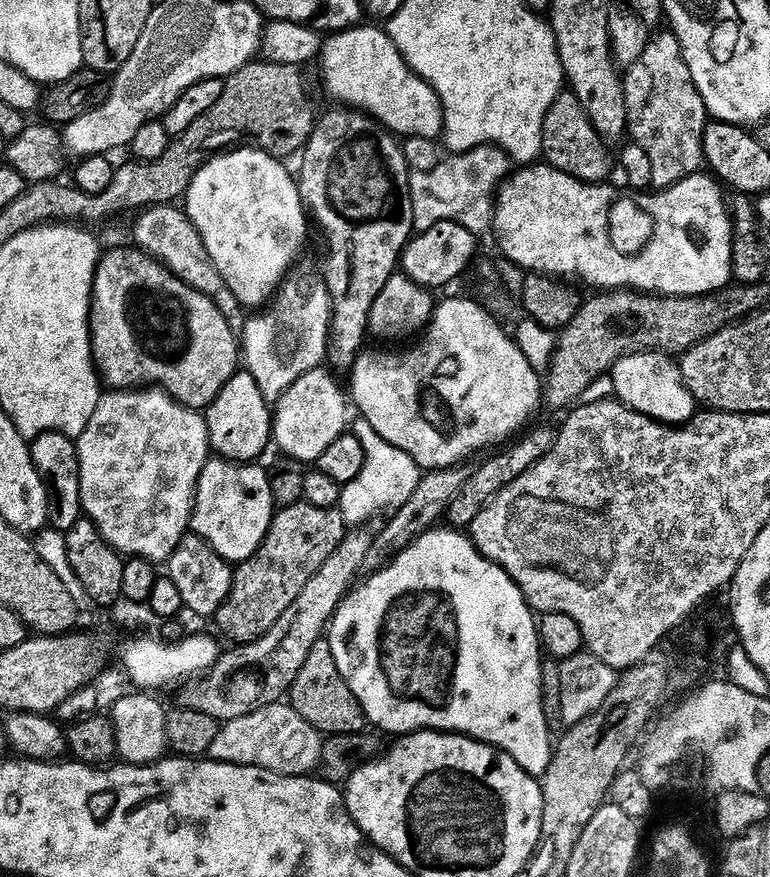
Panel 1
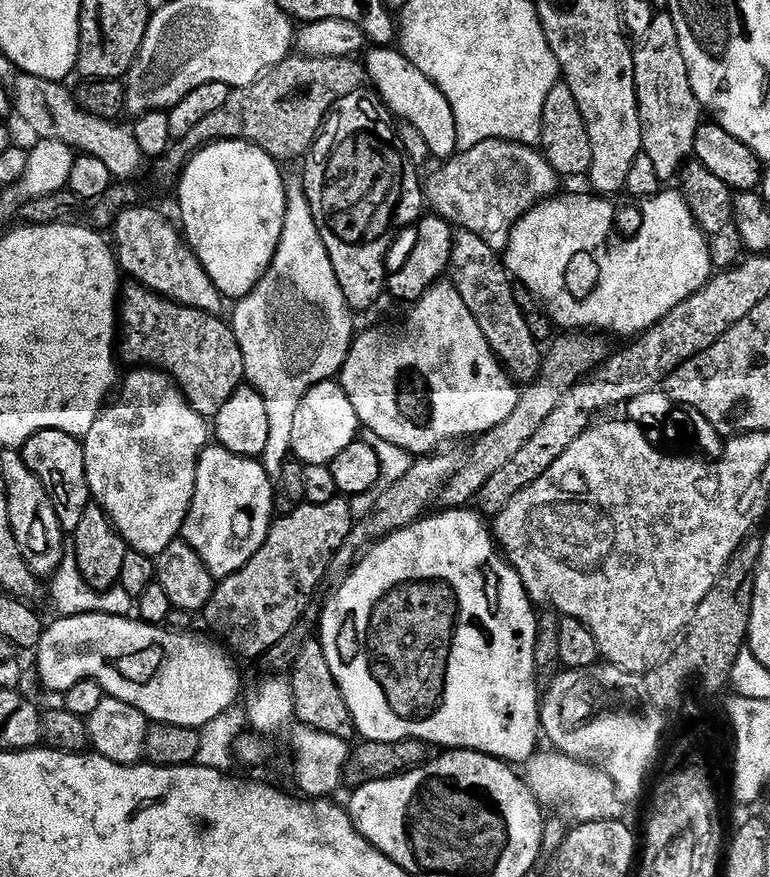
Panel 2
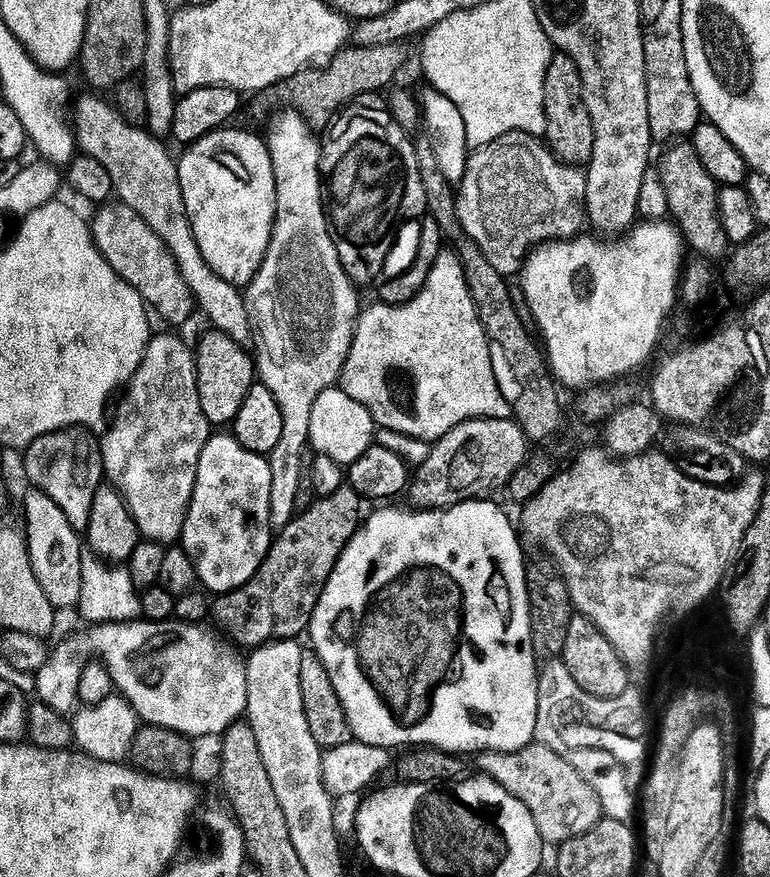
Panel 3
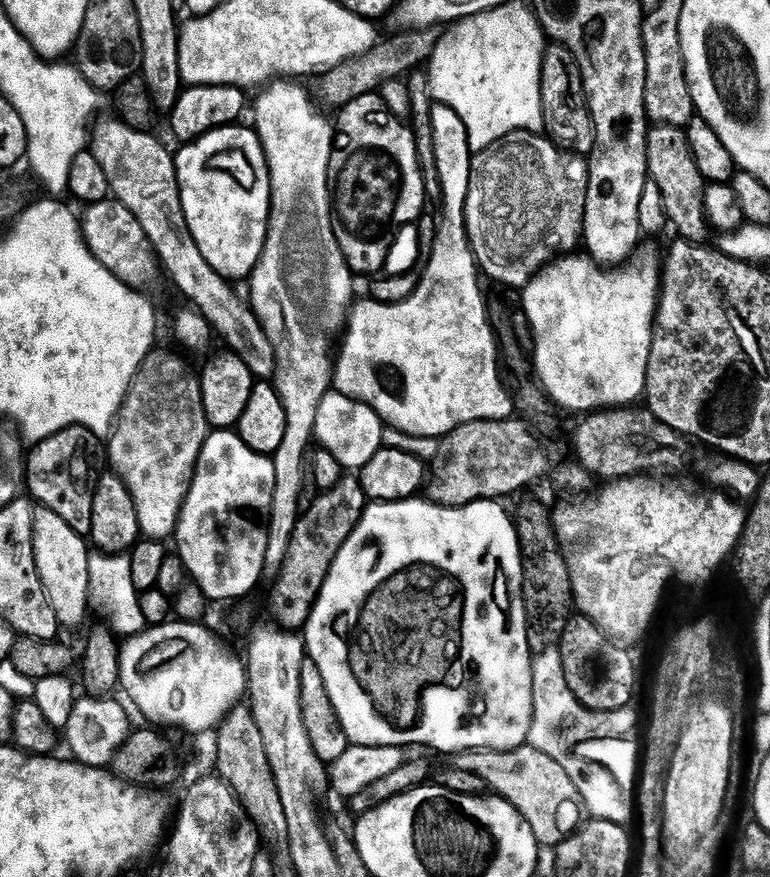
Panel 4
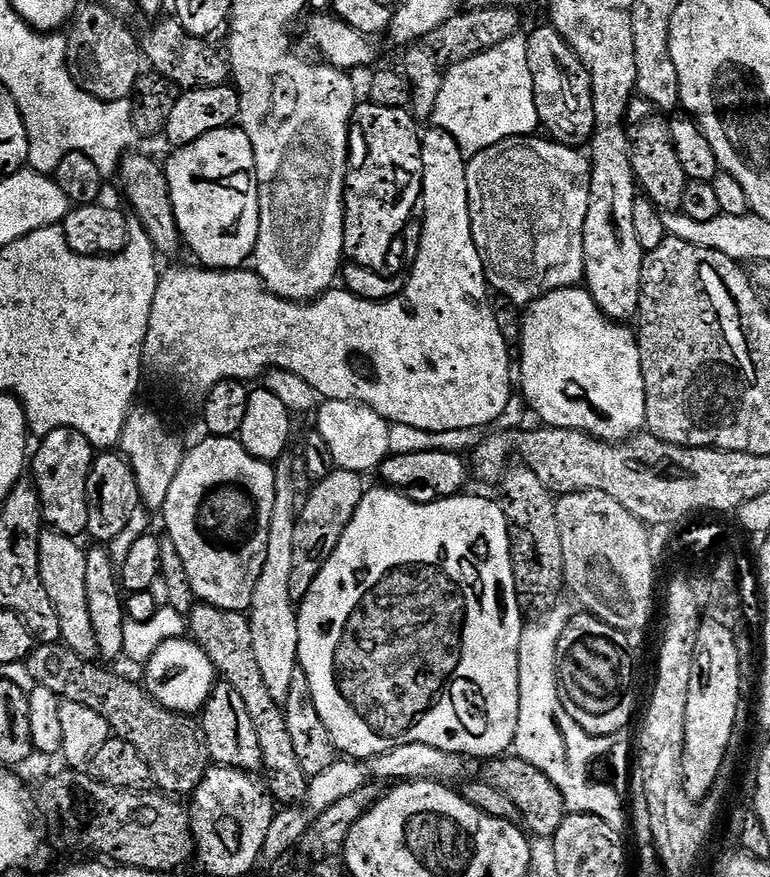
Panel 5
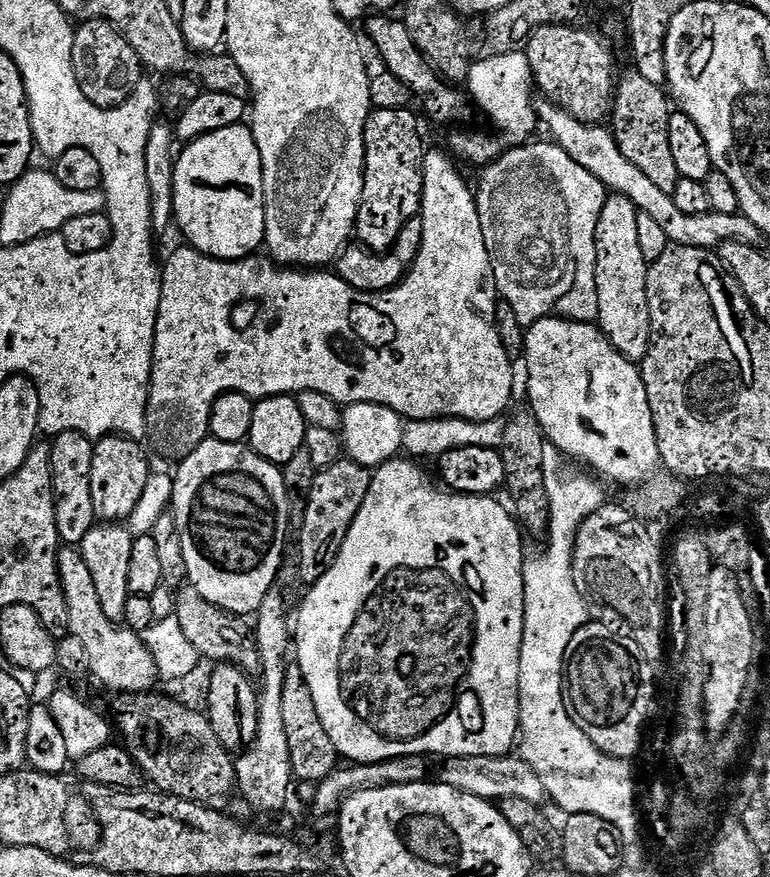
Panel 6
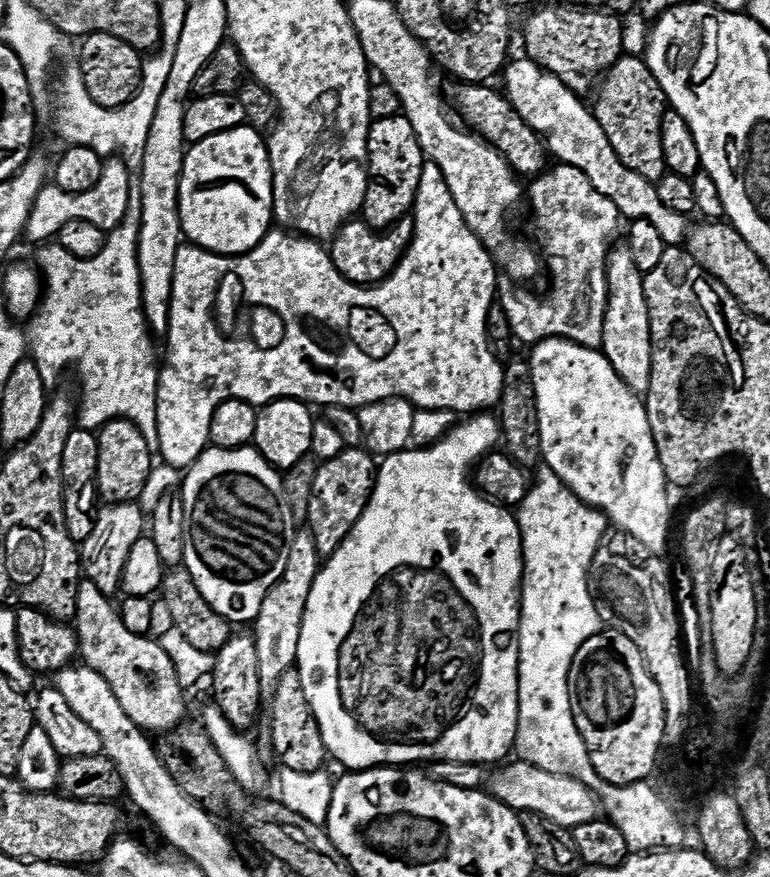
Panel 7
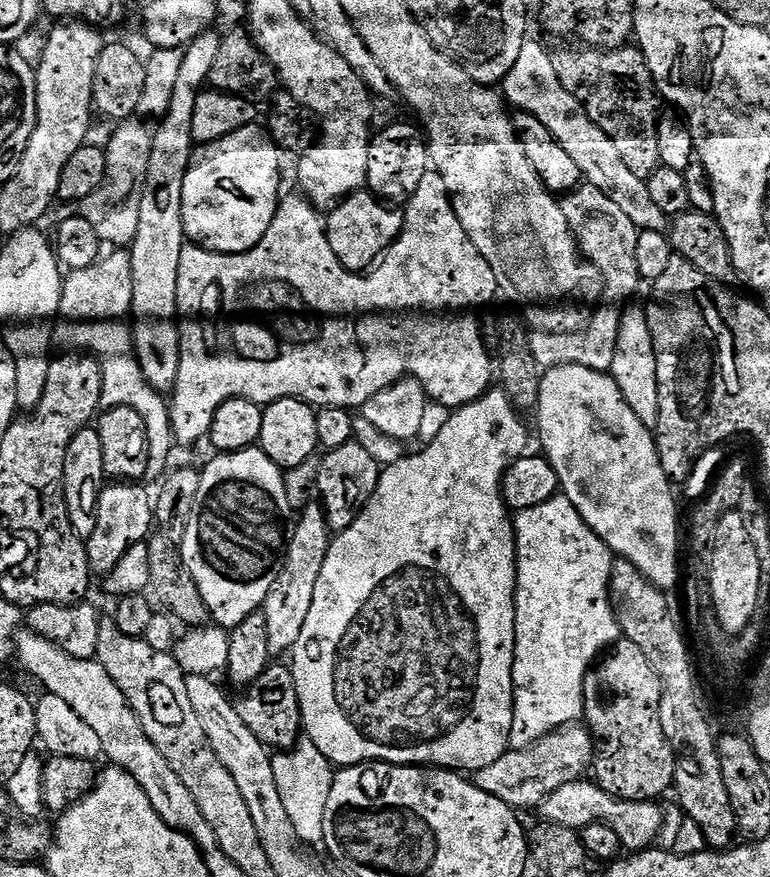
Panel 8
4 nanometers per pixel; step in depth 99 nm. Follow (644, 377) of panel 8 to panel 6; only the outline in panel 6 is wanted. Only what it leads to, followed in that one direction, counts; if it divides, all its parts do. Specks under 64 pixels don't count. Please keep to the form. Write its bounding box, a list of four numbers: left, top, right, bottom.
[596,194,650,363]

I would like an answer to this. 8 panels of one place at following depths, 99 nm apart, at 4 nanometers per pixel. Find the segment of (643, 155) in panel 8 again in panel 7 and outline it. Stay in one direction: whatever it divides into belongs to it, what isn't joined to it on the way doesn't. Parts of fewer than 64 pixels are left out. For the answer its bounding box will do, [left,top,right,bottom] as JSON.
[594,54,668,185]

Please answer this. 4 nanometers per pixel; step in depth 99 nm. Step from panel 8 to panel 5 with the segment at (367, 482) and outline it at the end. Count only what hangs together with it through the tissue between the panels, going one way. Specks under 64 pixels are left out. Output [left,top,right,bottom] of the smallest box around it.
[290,468,364,601]

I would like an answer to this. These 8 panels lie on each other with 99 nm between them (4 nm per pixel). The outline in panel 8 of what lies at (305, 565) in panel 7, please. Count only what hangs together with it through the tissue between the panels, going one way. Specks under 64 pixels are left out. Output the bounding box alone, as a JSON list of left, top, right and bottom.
[262,511,334,658]

